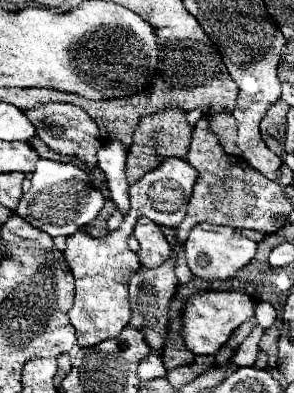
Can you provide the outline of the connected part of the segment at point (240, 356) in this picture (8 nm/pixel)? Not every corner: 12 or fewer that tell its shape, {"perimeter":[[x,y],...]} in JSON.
{"perimeter":[[256,325],[240,343],[230,363],[254,365],[264,329]]}

